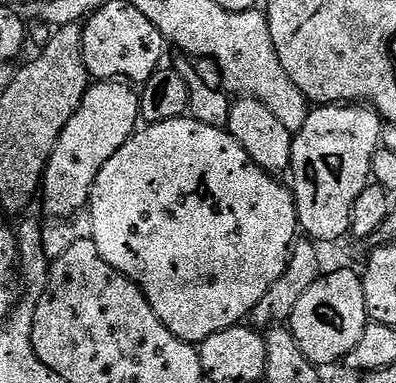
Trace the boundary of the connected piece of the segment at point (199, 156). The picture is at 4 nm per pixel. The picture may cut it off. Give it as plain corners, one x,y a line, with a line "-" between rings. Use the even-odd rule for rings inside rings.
182,117
163,121
162,123
151,123
142,126
133,132
133,136
125,142
122,147
99,169
99,177
95,177
93,188
89,190
89,202
87,204
87,216
93,222
91,238
99,249
99,257
107,261
119,273
125,276
138,287
147,297
151,309
183,341
194,345
200,345
211,333
219,333
228,327
236,327
242,321
248,320
253,314
255,305
263,301
263,293
275,285
283,277
283,269
287,269
289,254
293,252
293,245
299,235
299,224
297,221
297,202
293,199
293,192
288,186
281,184
280,178
274,177
268,171
264,171
235,141
235,137
230,135
224,127
212,127
203,125
203,121
195,121
192,117

